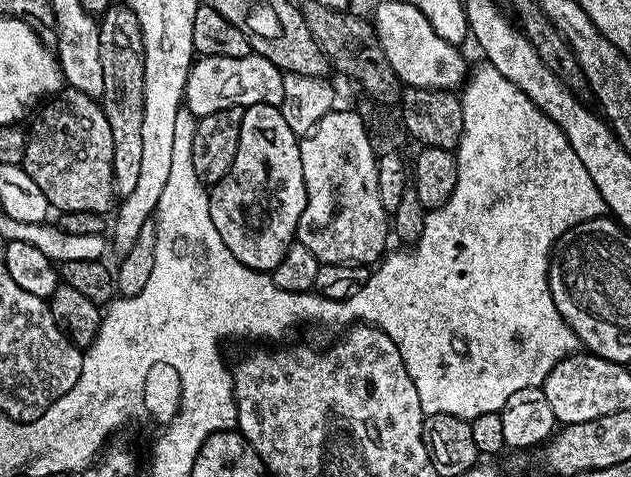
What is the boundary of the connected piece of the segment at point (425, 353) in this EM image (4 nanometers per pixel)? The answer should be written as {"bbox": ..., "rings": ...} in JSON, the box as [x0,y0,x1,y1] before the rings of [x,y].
{"bbox":[80,63,607,461],"rings":[[[482,63],[482,66],[475,73],[473,70],[461,90],[460,100],[464,111],[464,131],[456,150],[458,158],[456,191],[452,191],[448,203],[444,203],[439,209],[427,212],[424,231],[417,243],[413,247],[407,248],[410,249],[407,253],[387,252],[377,262],[376,268],[378,270],[375,268],[371,272],[368,283],[364,283],[364,287],[360,287],[360,291],[356,291],[356,295],[343,301],[333,301],[313,291],[309,293],[284,291],[280,287],[276,287],[273,276],[269,272],[259,271],[240,263],[240,259],[236,259],[236,255],[232,255],[232,251],[228,251],[228,247],[224,247],[224,239],[220,239],[220,231],[216,231],[216,223],[212,223],[210,194],[207,186],[202,184],[200,175],[196,175],[196,167],[192,163],[192,139],[196,135],[198,123],[194,114],[183,107],[176,115],[176,132],[172,147],[170,174],[164,191],[160,194],[158,211],[154,217],[156,249],[152,275],[149,276],[148,283],[139,294],[131,297],[119,296],[110,302],[98,328],[98,333],[94,337],[94,342],[90,344],[89,349],[85,350],[80,379],[86,381],[86,377],[98,377],[100,383],[92,383],[92,385],[104,387],[104,389],[112,387],[114,393],[124,389],[126,385],[130,385],[136,393],[136,403],[132,403],[132,423],[151,421],[154,424],[152,452],[166,461],[172,457],[174,445],[178,441],[192,443],[190,449],[198,453],[202,444],[214,433],[233,430],[238,424],[238,412],[234,402],[234,374],[228,365],[226,369],[226,361],[222,358],[221,351],[218,350],[218,337],[271,337],[274,340],[271,342],[278,343],[281,342],[278,340],[289,329],[294,329],[297,325],[323,325],[326,329],[338,329],[337,331],[345,330],[355,323],[375,325],[377,329],[383,329],[388,334],[392,343],[396,343],[396,347],[400,351],[400,359],[404,359],[404,367],[408,367],[408,375],[412,379],[412,383],[416,383],[416,391],[422,400],[422,411],[426,417],[456,415],[457,417],[473,419],[485,413],[497,413],[504,407],[504,403],[508,403],[511,395],[516,395],[516,391],[524,391],[528,387],[540,387],[546,382],[552,367],[556,367],[556,363],[560,363],[571,353],[579,352],[580,349],[578,337],[572,331],[572,327],[568,327],[568,323],[560,315],[560,311],[556,311],[556,303],[552,299],[552,291],[550,290],[551,254],[553,254],[558,241],[572,226],[578,225],[582,221],[591,221],[594,217],[603,216],[607,212],[607,207],[604,199],[600,199],[600,191],[596,191],[596,183],[592,183],[592,175],[588,175],[584,163],[580,163],[580,155],[576,155],[576,151],[572,151],[572,143],[568,143],[564,131],[560,131],[560,127],[556,127],[556,123],[552,123],[552,119],[548,119],[548,115],[544,115],[544,111],[540,111],[536,107],[536,103],[532,103],[532,99],[528,99],[528,95],[524,95],[524,91],[520,91],[520,87],[508,83],[508,79],[504,79],[504,75],[500,75],[500,71],[496,71],[496,67],[492,67],[489,63]]]}

